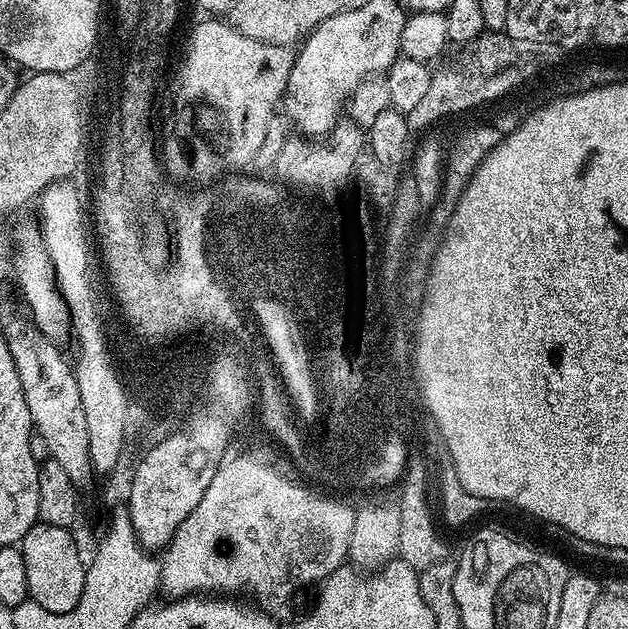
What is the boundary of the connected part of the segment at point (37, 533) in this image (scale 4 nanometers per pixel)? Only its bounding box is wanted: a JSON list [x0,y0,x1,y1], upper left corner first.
[18,521,86,613]

